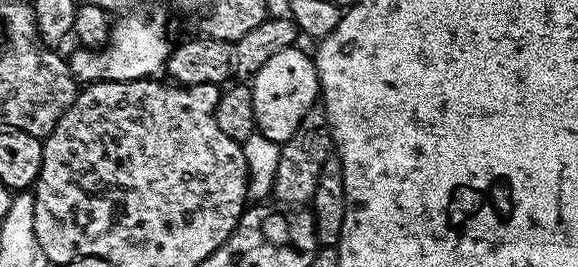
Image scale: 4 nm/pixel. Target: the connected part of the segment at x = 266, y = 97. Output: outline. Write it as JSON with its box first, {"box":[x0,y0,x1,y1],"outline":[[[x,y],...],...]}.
{"box":[252,45,321,144],"outline":[[[291,45],[283,52],[275,52],[257,74],[252,75],[253,99],[257,116],[257,129],[272,142],[283,144],[299,128],[309,114],[309,109],[318,105],[321,81],[317,75],[317,64],[303,51]]]}

